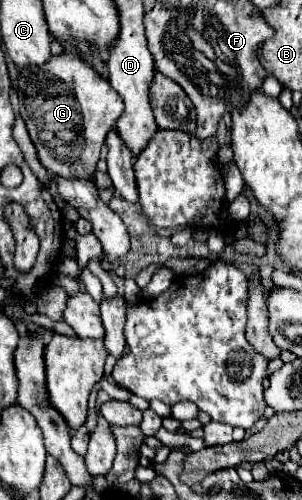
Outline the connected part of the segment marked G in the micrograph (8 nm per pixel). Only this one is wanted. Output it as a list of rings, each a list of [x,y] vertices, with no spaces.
[[[75,51],[51,57],[49,63],[45,63],[43,67],[23,69],[17,87],[19,87],[19,117],[25,121],[31,141],[37,149],[39,161],[47,169],[47,173],[51,177],[65,177],[65,179],[71,177],[93,179],[105,137],[111,129],[115,129],[115,123],[125,109],[119,93],[107,81],[103,81],[89,63],[85,63],[79,55],[75,55]]]

